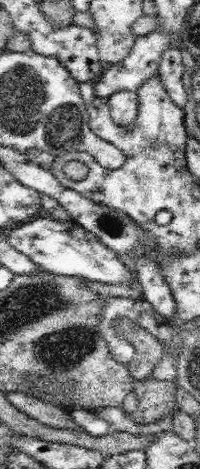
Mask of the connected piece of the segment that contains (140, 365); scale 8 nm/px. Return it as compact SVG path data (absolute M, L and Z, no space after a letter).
M114 317L111 328L118 338L128 342L132 350L133 357L128 364L129 373L137 381L150 378L150 372L161 358L163 343L142 327L133 325L133 320L124 317Z

